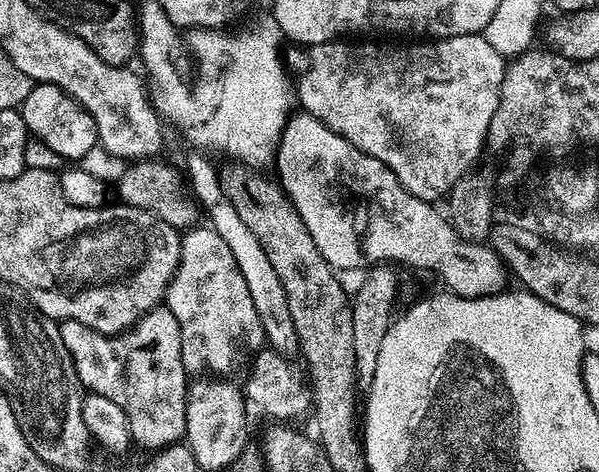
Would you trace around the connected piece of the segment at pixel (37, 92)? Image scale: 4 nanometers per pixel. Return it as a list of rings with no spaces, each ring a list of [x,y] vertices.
[[[33,83],[30,94],[26,94],[18,111],[28,128],[29,137],[45,143],[64,162],[80,162],[88,151],[97,147],[94,118],[90,118],[87,110],[58,86]]]

